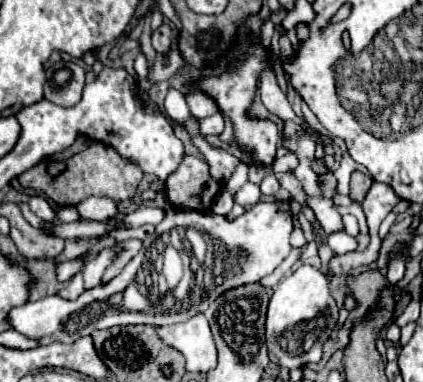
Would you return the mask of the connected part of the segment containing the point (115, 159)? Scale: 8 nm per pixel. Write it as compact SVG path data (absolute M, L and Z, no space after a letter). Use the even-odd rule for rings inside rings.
M92 141L84 151L72 155L66 161L40 161L36 167L22 173L18 181L22 187L42 191L60 207L78 205L92 195L104 195L122 201L132 197L138 187L138 167L132 161L124 159L114 147Z

